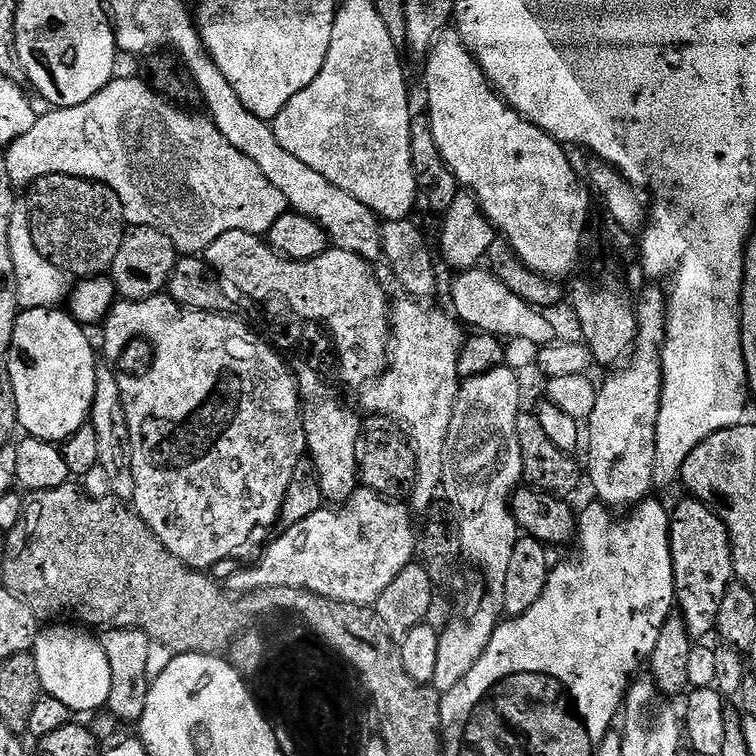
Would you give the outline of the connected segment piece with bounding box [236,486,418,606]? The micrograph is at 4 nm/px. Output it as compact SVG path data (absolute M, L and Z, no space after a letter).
M360 486L339 510L332 506L319 508L310 514L310 518L302 518L298 526L283 529L279 533L281 536L265 550L264 557L253 568L237 574L239 591L247 594L257 592L259 588L300 588L327 600L375 605L382 590L402 574L406 565L413 563L418 552L418 528L412 525L413 513L392 500L395 499L384 497L373 488Z

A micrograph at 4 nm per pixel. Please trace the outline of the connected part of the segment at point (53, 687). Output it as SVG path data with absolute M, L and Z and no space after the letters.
M76 626L45 628L48 628L45 632L44 629L37 631L36 644L31 651L38 662L41 689L47 695L58 698L58 702L62 702L62 706L69 708L73 714L99 713L110 698L110 662L106 662L99 639Z

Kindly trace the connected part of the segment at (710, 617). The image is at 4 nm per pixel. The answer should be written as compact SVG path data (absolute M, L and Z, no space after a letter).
M687 498L670 512L668 537L674 566L678 615L684 619L689 636L713 635L716 632L718 609L726 590L734 583L732 570L732 544L720 517L702 501Z

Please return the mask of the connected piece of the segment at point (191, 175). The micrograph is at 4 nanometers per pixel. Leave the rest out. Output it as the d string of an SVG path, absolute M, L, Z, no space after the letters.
M113 78L105 88L98 90L98 94L94 94L94 98L90 98L90 102L82 102L82 106L48 110L45 116L43 113L36 119L34 126L30 126L30 131L26 135L11 141L7 145L8 153L3 153L2 158L6 162L6 170L10 174L13 185L30 186L38 178L50 174L66 174L87 180L98 180L101 184L110 186L110 190L114 190L114 194L118 194L118 202L122 202L124 219L129 225L150 226L154 230L166 234L166 238L170 238L170 242L174 242L177 253L183 254L185 257L199 257L210 246L210 242L214 242L214 238L222 238L222 234L226 234L230 230L246 230L250 234L263 237L270 230L270 226L274 226L274 222L278 222L278 218L282 218L282 214L289 211L282 190L278 190L278 186L274 186L274 182L270 182L270 178L266 178L266 174L262 174L262 170L258 170L258 162L246 158L246 154L242 154L242 150L234 150L234 146L230 146L230 142L221 134L211 118L204 114L192 116L196 114L177 108L171 100L159 96L152 89L152 85L143 79L140 79L141 81L120 79Z

